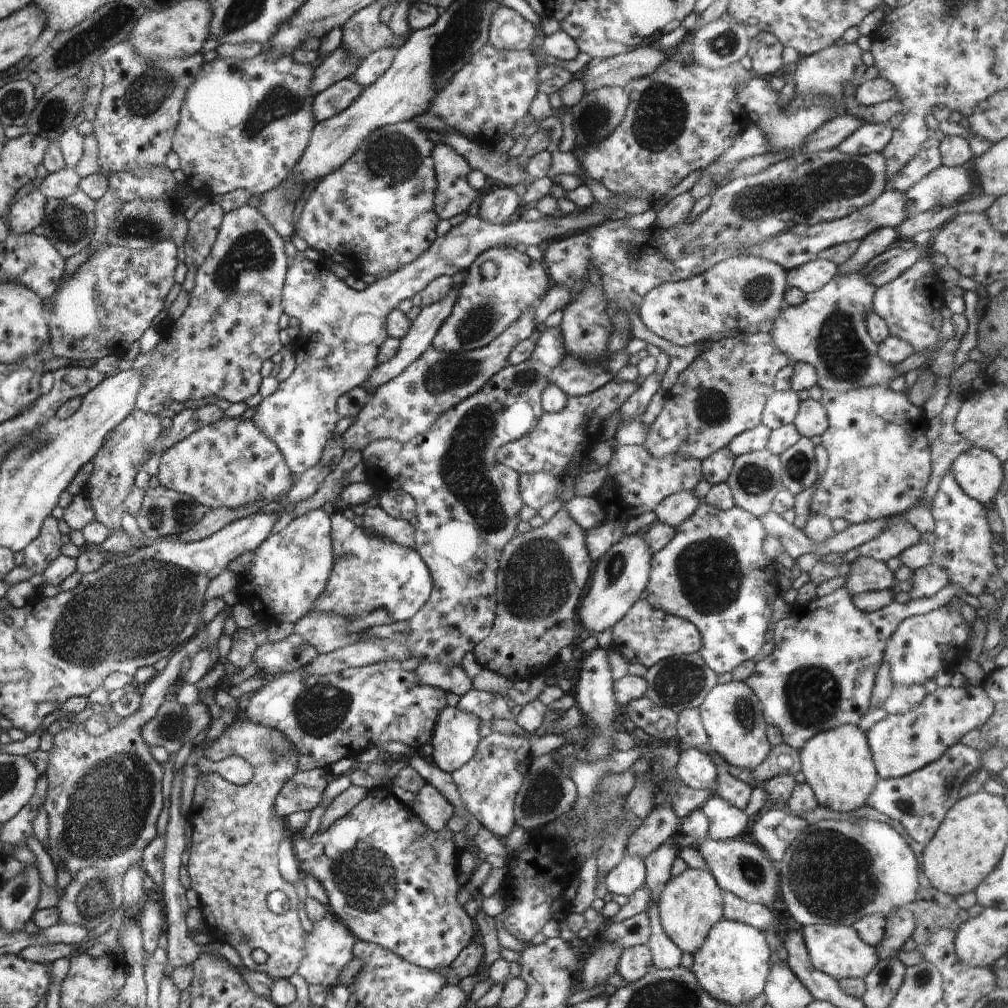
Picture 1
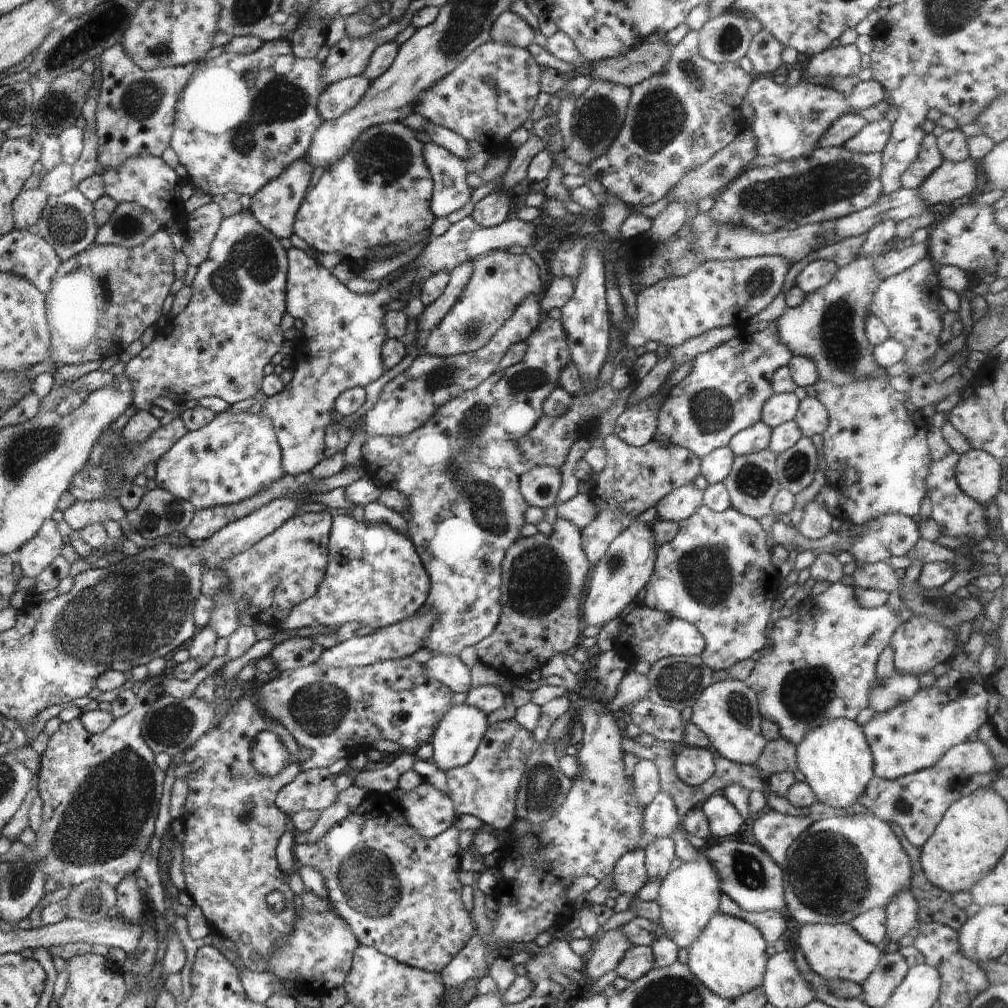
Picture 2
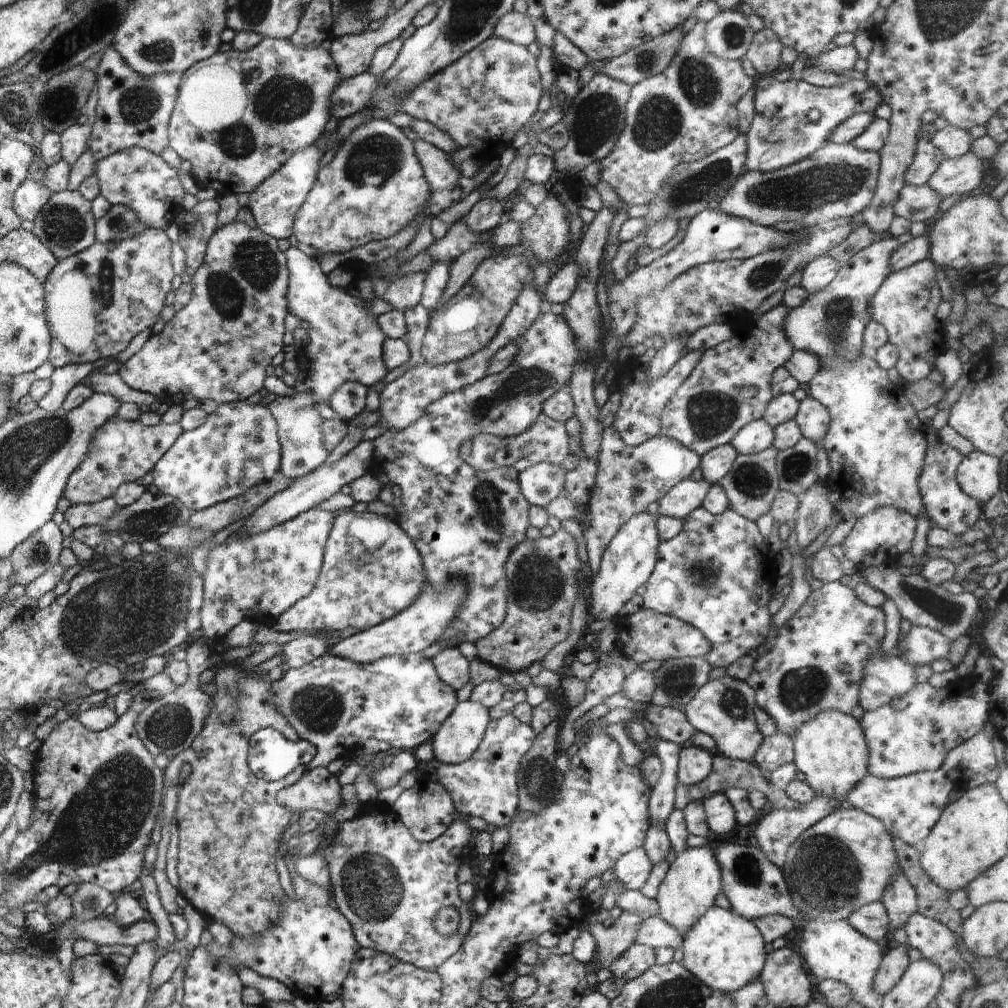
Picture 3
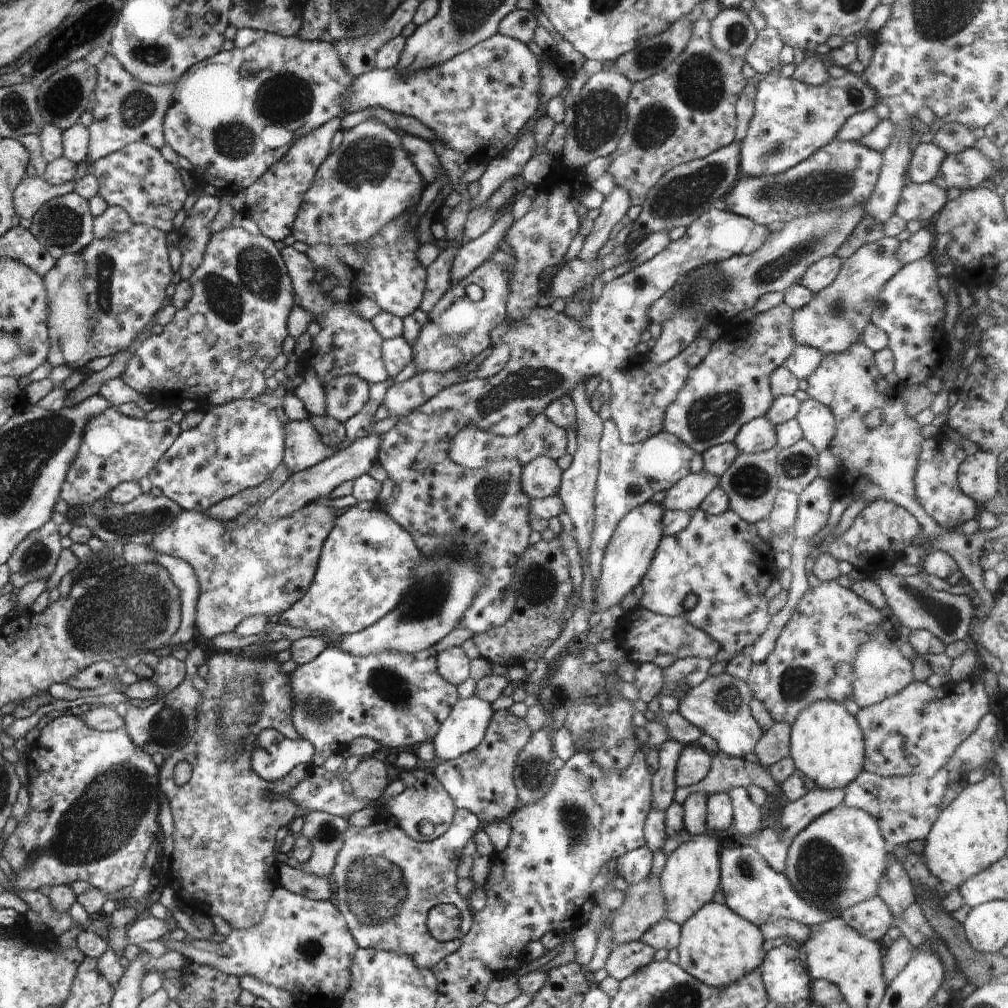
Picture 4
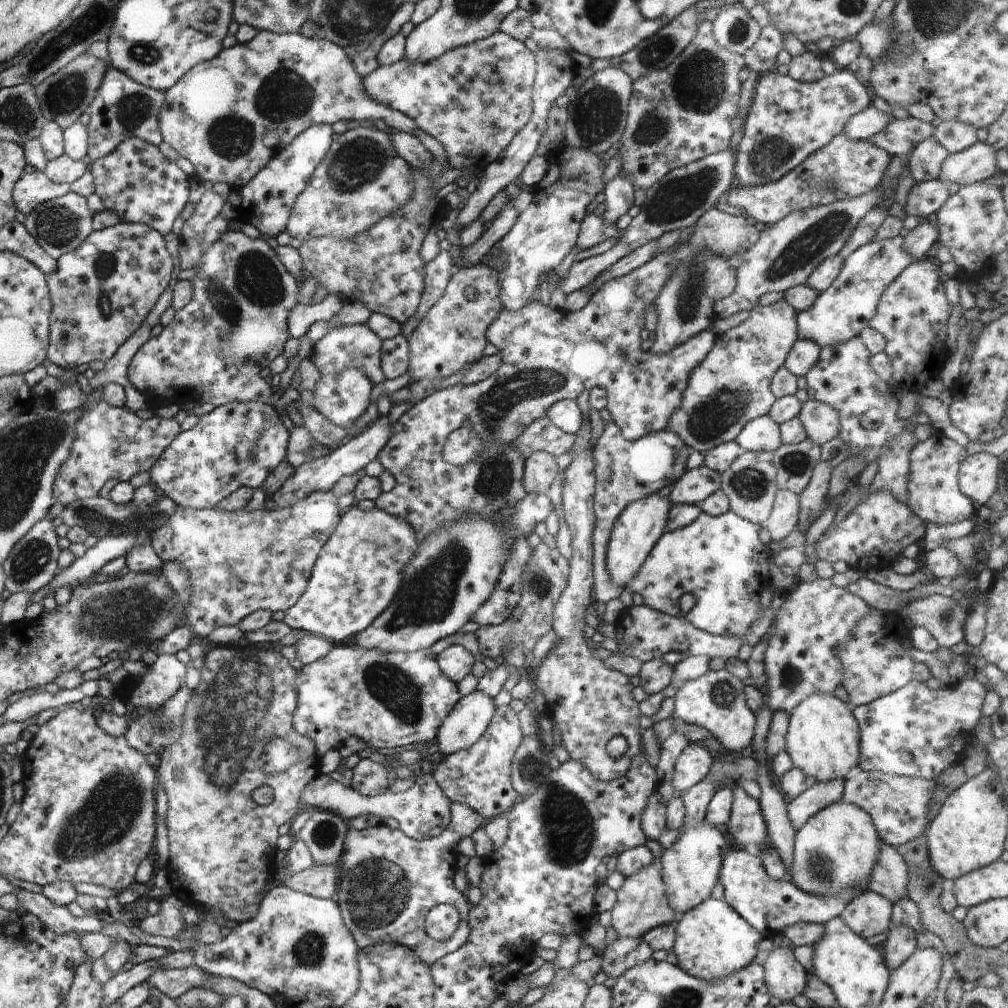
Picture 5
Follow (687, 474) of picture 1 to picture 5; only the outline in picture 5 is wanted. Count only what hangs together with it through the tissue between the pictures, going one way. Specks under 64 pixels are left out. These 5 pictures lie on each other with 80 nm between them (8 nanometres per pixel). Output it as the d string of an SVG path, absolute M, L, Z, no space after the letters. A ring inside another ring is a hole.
M614 422L606 423L602 434L594 446L594 474L596 485L594 490L594 533L593 548L593 592L594 598L607 604L619 599L623 590L612 582L610 570L606 566L607 548L612 528L622 510L632 502L646 498L648 494L659 492L664 487L675 484L687 471L692 449L682 439L668 430L647 434L638 440L628 441Z

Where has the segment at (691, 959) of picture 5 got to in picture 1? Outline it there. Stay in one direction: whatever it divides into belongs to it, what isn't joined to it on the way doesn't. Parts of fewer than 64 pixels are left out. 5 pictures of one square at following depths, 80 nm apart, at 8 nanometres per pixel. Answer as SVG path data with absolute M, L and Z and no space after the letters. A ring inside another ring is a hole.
M722 918L714 923L702 946L693 954L691 971L712 998L726 1005L740 1005L763 994L770 972L770 952L762 931Z

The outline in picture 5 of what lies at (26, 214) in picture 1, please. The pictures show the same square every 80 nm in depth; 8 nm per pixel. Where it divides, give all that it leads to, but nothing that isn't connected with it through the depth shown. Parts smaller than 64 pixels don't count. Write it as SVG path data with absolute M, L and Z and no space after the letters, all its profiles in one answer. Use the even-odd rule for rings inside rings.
M44 171L24 172L14 186L14 206L26 215L70 190L69 183L56 183Z

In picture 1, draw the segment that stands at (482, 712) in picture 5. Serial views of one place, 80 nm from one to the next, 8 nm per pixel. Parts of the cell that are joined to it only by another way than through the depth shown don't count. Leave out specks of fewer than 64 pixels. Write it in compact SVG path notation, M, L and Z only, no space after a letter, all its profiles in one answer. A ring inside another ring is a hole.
M444 707L438 715L431 744L433 761L450 773L462 768L476 754L481 722L476 715L458 707Z

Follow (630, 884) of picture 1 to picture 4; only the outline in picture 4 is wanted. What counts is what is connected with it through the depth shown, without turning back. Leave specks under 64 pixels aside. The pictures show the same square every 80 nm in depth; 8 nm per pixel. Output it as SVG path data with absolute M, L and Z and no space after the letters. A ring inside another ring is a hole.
M642 846L637 850L626 852L614 861L612 866L628 884L634 884L634 882L642 882L649 878L652 864L653 854L648 846Z

